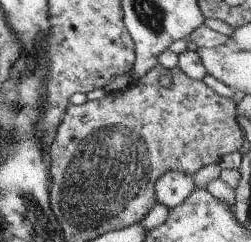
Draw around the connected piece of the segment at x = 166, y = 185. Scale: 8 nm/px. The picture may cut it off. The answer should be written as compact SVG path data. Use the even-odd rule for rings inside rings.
M167 171L154 182L156 202L168 209L178 205L195 188L192 176L179 171Z

